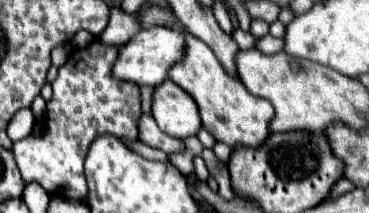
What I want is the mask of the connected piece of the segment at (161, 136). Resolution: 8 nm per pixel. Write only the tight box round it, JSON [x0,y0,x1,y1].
[139,114,183,152]

